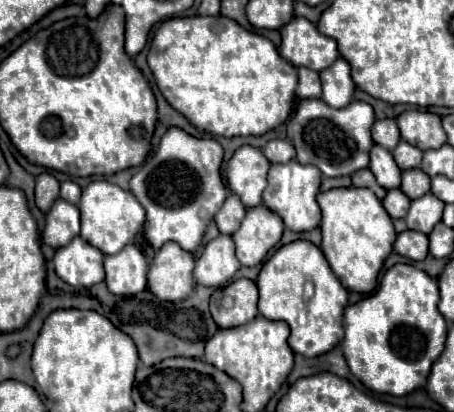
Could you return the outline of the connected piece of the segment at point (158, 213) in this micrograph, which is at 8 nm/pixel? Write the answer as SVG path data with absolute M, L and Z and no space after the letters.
M169 127L157 151L137 169L131 179L131 193L145 207L145 237L157 251L167 241L179 243L185 251L195 253L201 237L227 197L221 177L223 147L213 137L195 137L179 127Z

